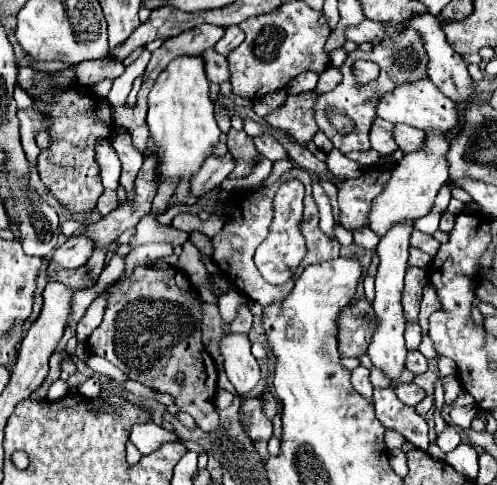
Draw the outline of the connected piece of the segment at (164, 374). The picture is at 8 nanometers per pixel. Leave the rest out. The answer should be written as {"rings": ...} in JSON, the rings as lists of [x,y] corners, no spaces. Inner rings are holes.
{"rings":[[[135,266],[133,274],[121,282],[107,286],[107,306],[103,322],[87,338],[91,354],[107,358],[121,368],[129,380],[135,380],[161,394],[171,394],[179,410],[193,416],[195,424],[213,432],[219,424],[213,386],[217,380],[217,368],[213,358],[205,352],[201,342],[201,300],[183,272],[155,270]],[[175,374],[185,374],[185,384],[173,384]]]}

